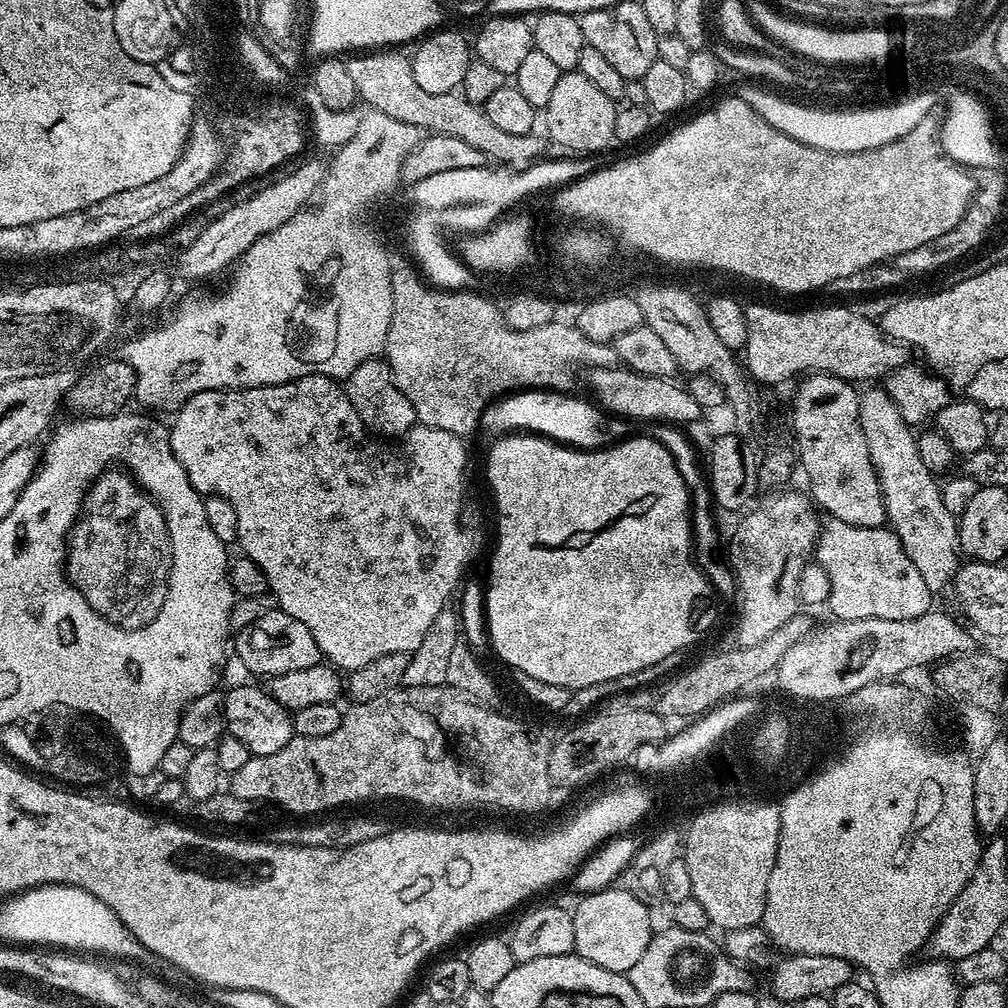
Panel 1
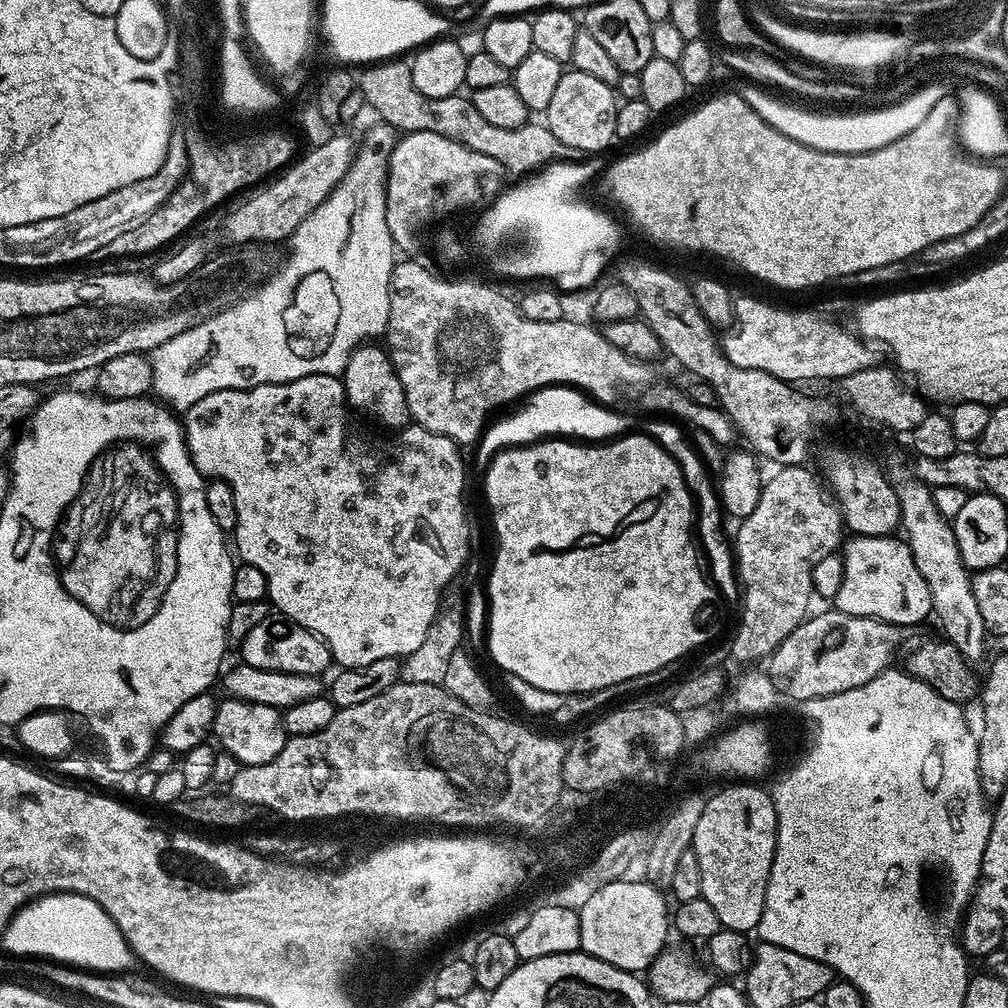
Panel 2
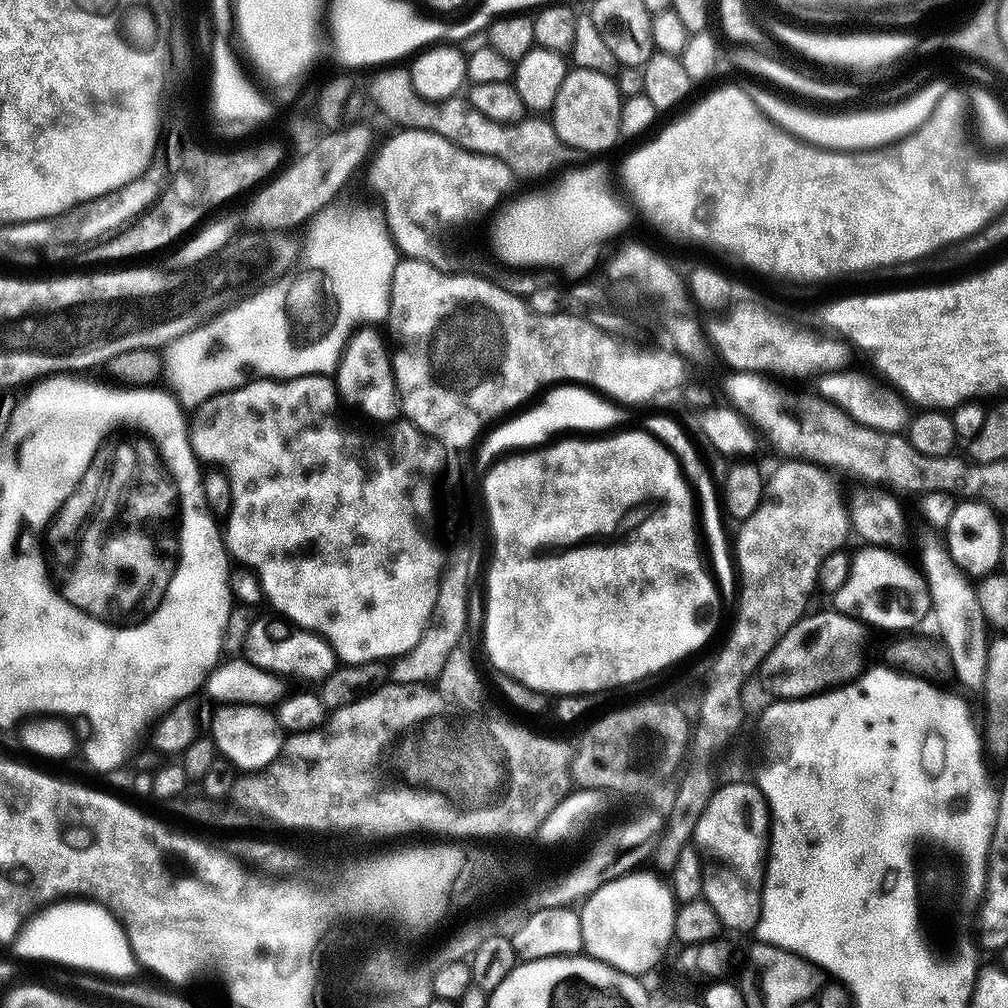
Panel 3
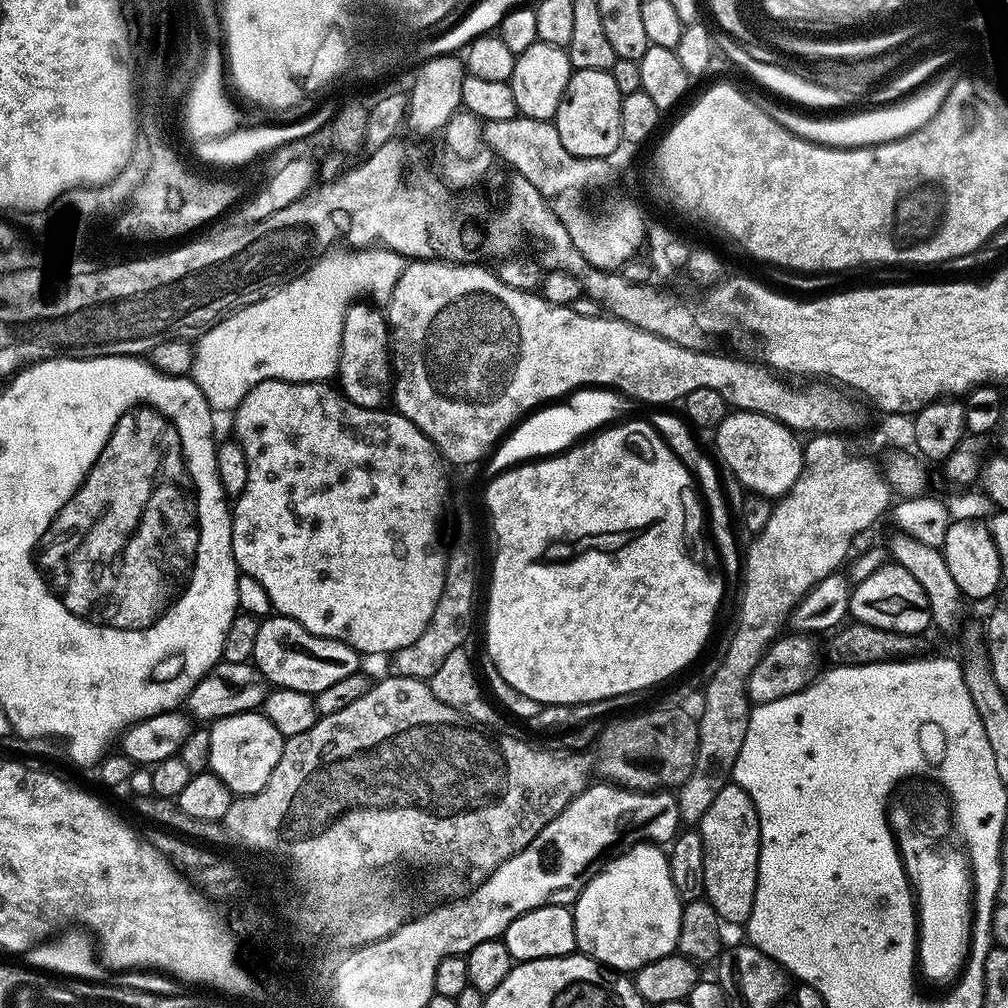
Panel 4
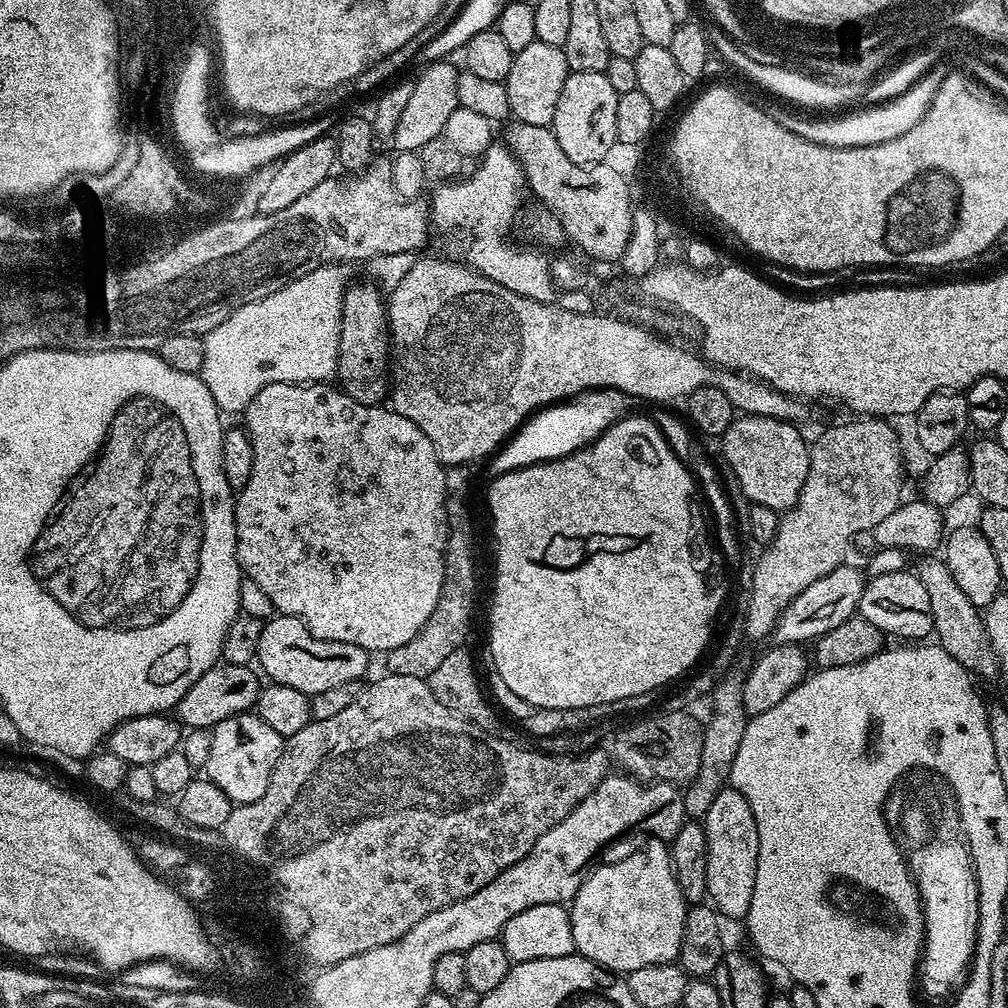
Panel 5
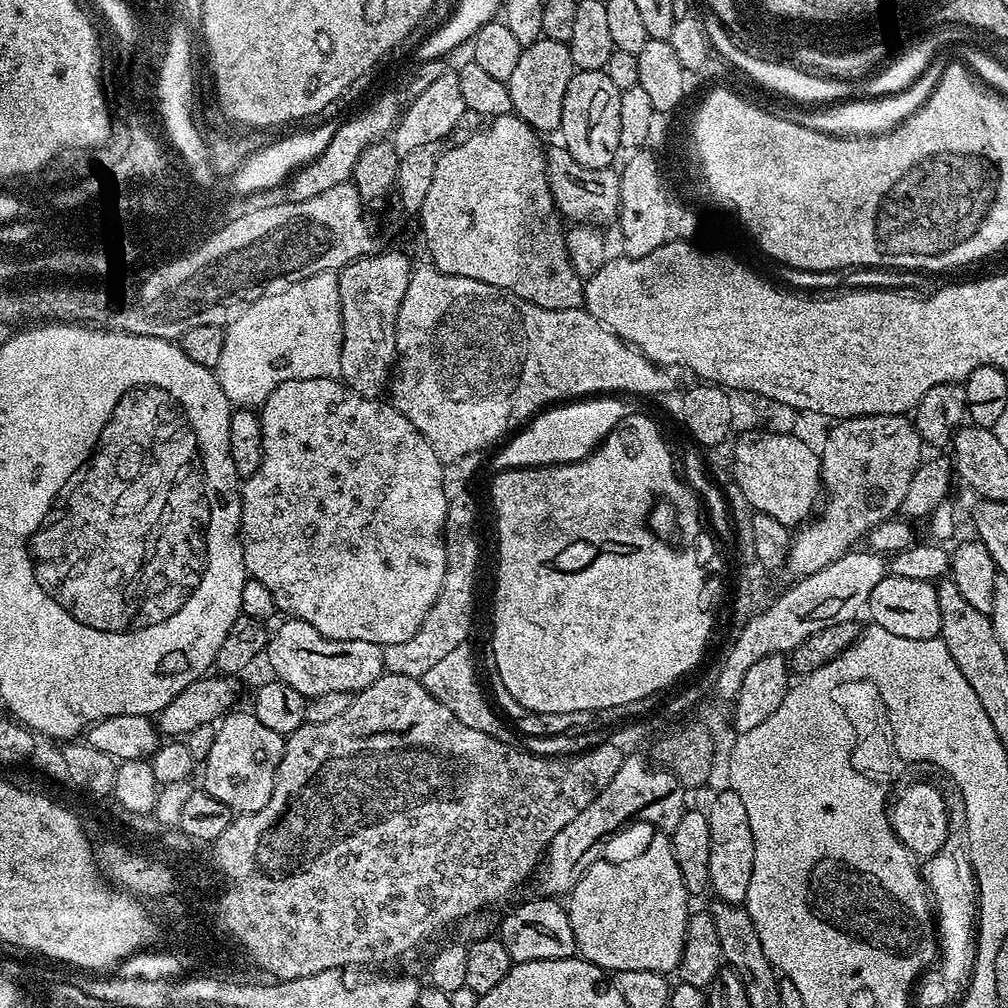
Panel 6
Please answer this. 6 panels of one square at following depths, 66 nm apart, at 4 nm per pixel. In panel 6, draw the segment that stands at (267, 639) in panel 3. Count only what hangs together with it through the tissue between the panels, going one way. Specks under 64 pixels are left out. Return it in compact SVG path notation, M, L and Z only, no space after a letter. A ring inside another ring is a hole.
M288 618L269 635L266 661L272 667L271 675L277 680L294 686L307 698L314 694L327 694L329 690L357 693L370 687L383 676L384 649L374 642L335 640L326 638L310 626L310 622Z

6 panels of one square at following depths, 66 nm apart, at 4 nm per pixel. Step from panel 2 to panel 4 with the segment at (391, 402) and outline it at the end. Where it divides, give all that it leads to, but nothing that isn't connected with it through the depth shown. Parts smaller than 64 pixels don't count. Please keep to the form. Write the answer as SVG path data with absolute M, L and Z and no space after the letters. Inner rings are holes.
M357 302L349 308L348 313L346 314L346 322L342 326L342 342L340 343L340 367L338 369L338 381L340 380L340 384L338 383L339 391L343 392L344 397L347 398L350 402L354 402L358 406L362 406L363 408L378 408L381 407L385 402L384 399L389 399L390 396L390 389L393 387L394 384L394 369L390 363L390 333L388 330L388 322L383 311L380 312L373 306L371 303L364 304L368 302Z

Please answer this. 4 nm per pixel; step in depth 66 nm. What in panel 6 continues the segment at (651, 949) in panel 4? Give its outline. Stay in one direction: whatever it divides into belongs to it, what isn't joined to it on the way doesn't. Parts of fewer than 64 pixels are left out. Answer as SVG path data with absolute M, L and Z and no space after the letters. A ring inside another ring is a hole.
M656 834L656 837L641 850L637 856L632 856L629 860L620 860L615 864L612 860L600 860L597 864L589 863L583 869L580 881L573 886L570 895L566 900L568 909L568 917L570 918L570 926L574 930L574 938L576 939L576 947L579 955L585 960L589 960L591 964L607 970L609 973L615 974L622 970L654 970L665 974L672 974L679 969L680 959L682 958L682 946L686 938L686 926L690 915L690 897L686 886L682 882L682 874L678 874L678 862L674 862L674 854L672 853L672 841L667 835Z

